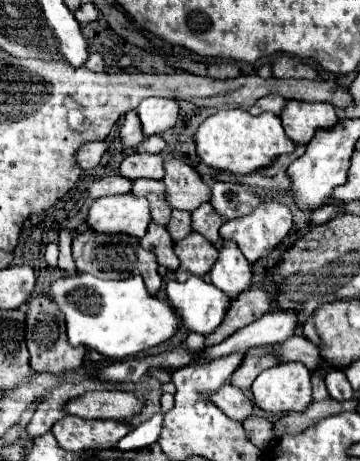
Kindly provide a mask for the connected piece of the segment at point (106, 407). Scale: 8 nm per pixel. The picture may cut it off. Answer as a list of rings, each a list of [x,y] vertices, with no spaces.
[[[102,390],[102,392],[86,392],[82,398],[70,400],[66,404],[66,412],[80,418],[112,418],[124,420],[132,418],[140,410],[140,398],[132,392],[120,390]]]

